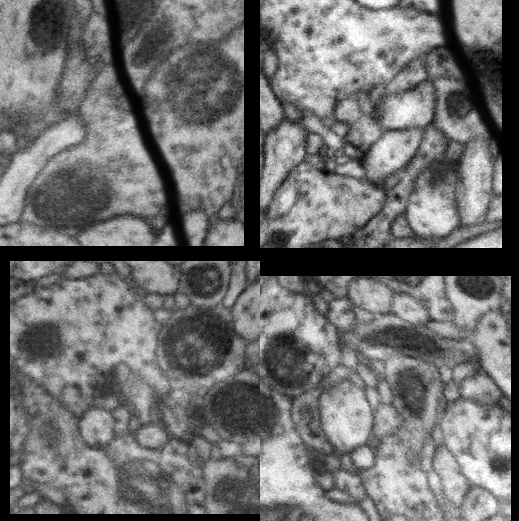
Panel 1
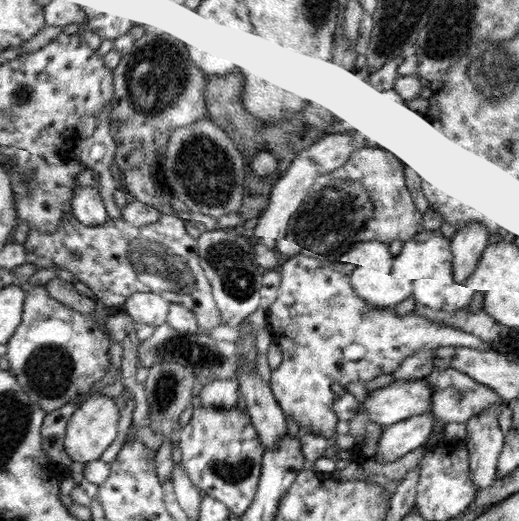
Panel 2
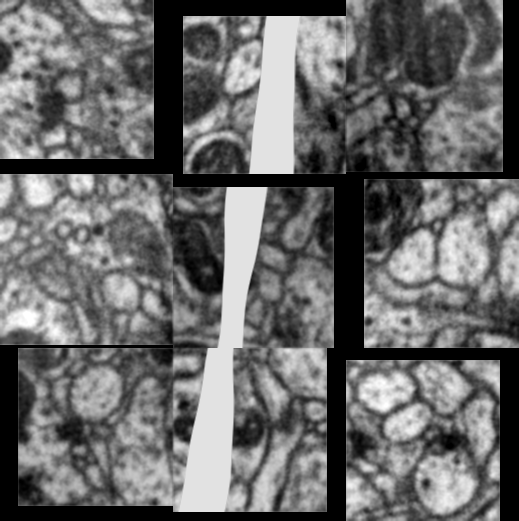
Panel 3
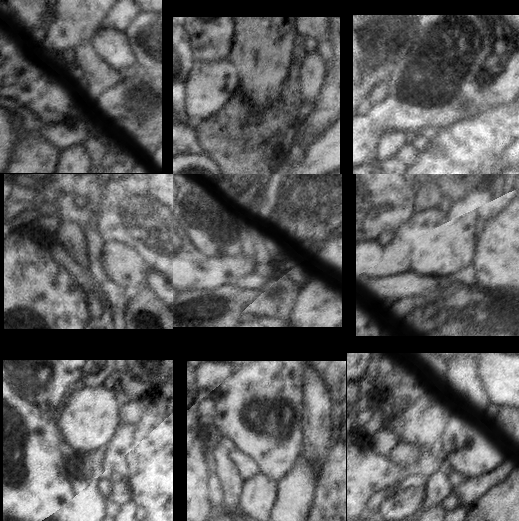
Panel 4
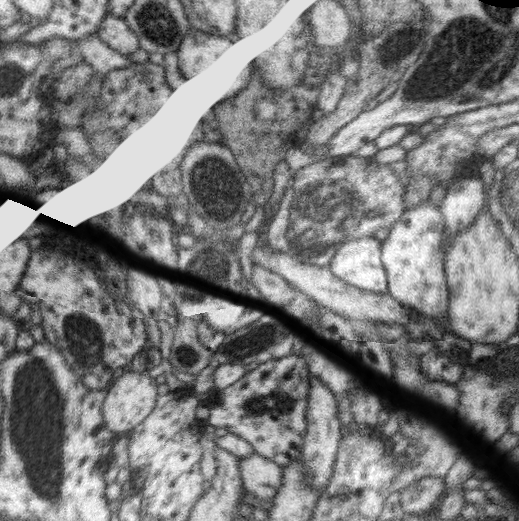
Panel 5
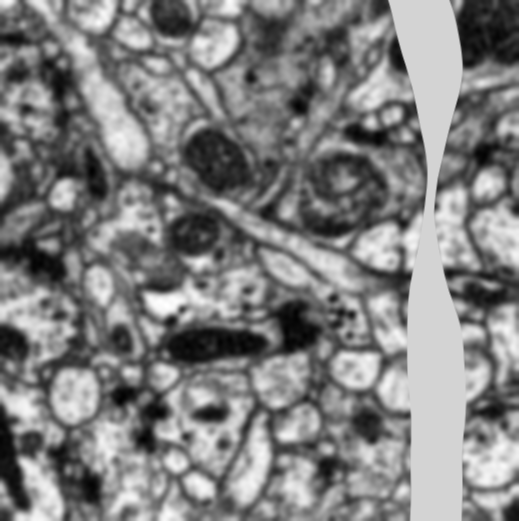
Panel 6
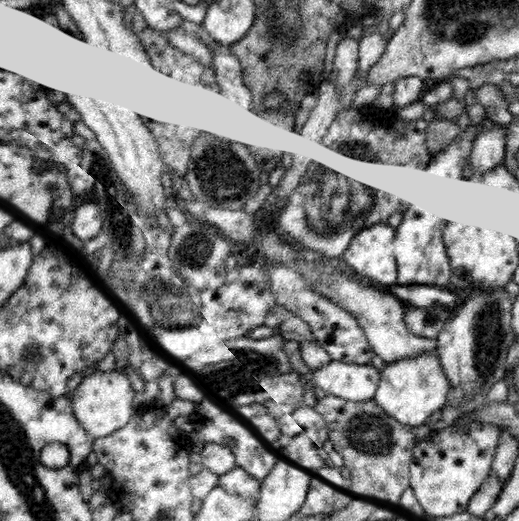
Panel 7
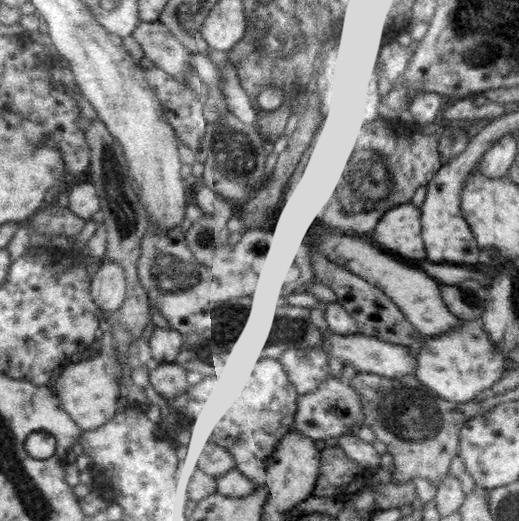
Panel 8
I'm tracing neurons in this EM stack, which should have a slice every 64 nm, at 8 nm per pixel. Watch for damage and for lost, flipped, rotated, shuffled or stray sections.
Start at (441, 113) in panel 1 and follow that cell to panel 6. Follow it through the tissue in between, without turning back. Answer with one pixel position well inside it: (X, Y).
(393, 337)

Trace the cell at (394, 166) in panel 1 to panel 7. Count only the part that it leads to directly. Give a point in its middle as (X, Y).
(410, 391)

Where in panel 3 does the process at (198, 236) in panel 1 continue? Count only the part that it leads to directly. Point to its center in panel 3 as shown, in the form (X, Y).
(502, 210)

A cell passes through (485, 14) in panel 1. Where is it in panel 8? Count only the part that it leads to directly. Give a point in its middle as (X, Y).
(501, 218)

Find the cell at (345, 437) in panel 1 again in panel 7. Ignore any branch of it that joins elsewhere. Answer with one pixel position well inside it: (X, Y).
(103, 402)

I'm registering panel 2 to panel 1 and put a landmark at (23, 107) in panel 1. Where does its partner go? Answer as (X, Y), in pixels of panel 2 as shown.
(281, 128)

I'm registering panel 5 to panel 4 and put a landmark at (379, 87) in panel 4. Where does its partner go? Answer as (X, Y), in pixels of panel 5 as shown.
(384, 95)

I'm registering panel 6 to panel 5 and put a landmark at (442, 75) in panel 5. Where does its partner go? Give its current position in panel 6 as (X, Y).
(472, 42)

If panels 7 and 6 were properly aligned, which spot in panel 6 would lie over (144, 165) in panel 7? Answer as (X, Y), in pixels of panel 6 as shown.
(139, 153)

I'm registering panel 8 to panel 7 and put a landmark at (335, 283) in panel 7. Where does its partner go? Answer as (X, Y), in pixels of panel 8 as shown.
(362, 260)

